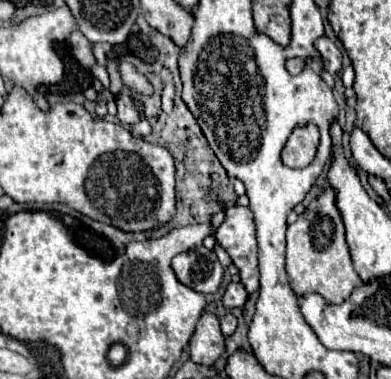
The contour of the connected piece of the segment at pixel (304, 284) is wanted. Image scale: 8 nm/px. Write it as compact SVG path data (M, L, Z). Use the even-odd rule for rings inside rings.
M325 188L315 200L311 200L297 222L287 228L287 274L291 288L299 298L309 292L317 292L331 304L341 304L341 300L347 300L361 284L361 278L353 270L345 242L345 226L341 212L337 212L333 188Z

